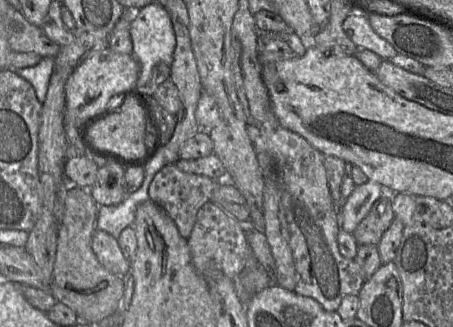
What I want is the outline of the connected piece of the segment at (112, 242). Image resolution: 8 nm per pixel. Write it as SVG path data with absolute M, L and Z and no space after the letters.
M96 228L92 249L98 261L112 274L123 277L130 272L131 262L124 257L117 239L109 233Z

